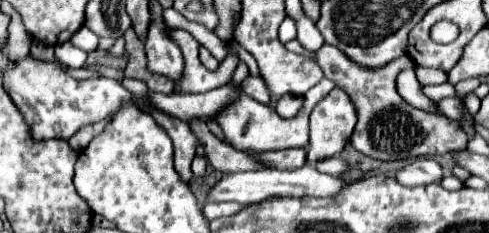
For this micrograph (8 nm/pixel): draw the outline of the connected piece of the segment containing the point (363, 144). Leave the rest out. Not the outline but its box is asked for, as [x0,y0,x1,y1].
[316,45,468,161]

